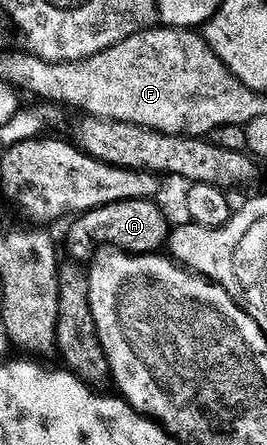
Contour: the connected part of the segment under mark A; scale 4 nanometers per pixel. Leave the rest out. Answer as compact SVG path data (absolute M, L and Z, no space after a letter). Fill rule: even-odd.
M183 187L164 190L159 194L157 201L158 204L161 203L161 210L154 200L135 199L115 202L80 214L71 221L73 223L67 231L64 249L66 256L72 262L79 262L80 254L77 253L77 245L81 245L81 241L89 241L89 245L85 245L85 254L89 257L100 245L109 245L105 247L132 256L148 256L160 252L168 242L171 232L169 226L172 228L185 226L192 222L192 217L187 204L187 193ZM167 222L170 224L168 227Z

